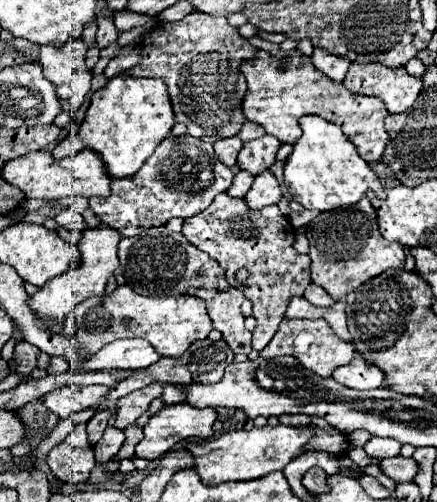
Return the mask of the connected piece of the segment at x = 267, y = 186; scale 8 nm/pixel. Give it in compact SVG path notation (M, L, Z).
M264 170L264 174L254 178L254 184L248 190L244 200L248 202L250 208L260 210L268 204L278 204L280 198L282 198L282 190L280 190L278 180L274 178L274 174L270 170Z

